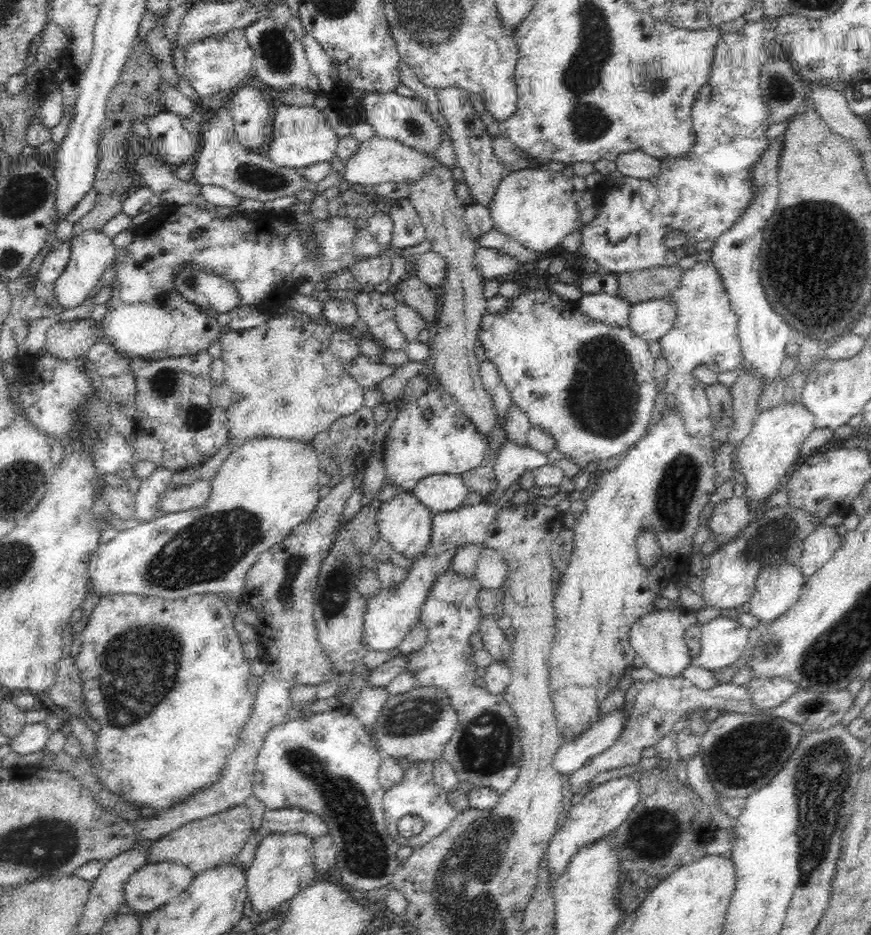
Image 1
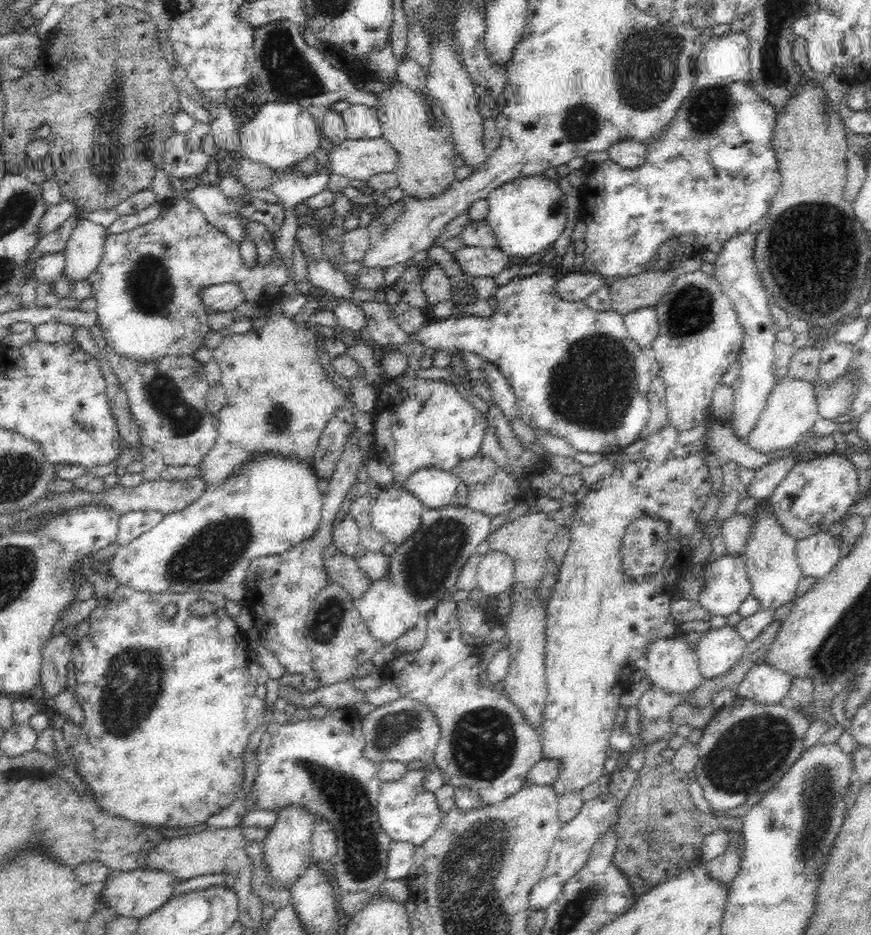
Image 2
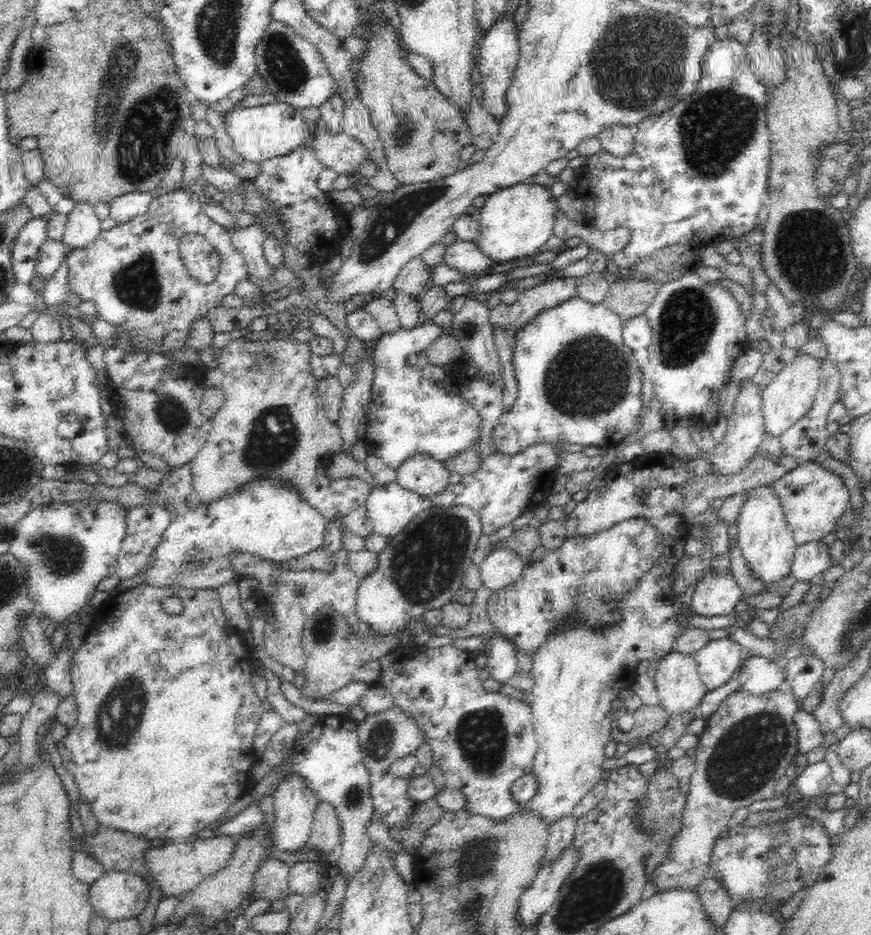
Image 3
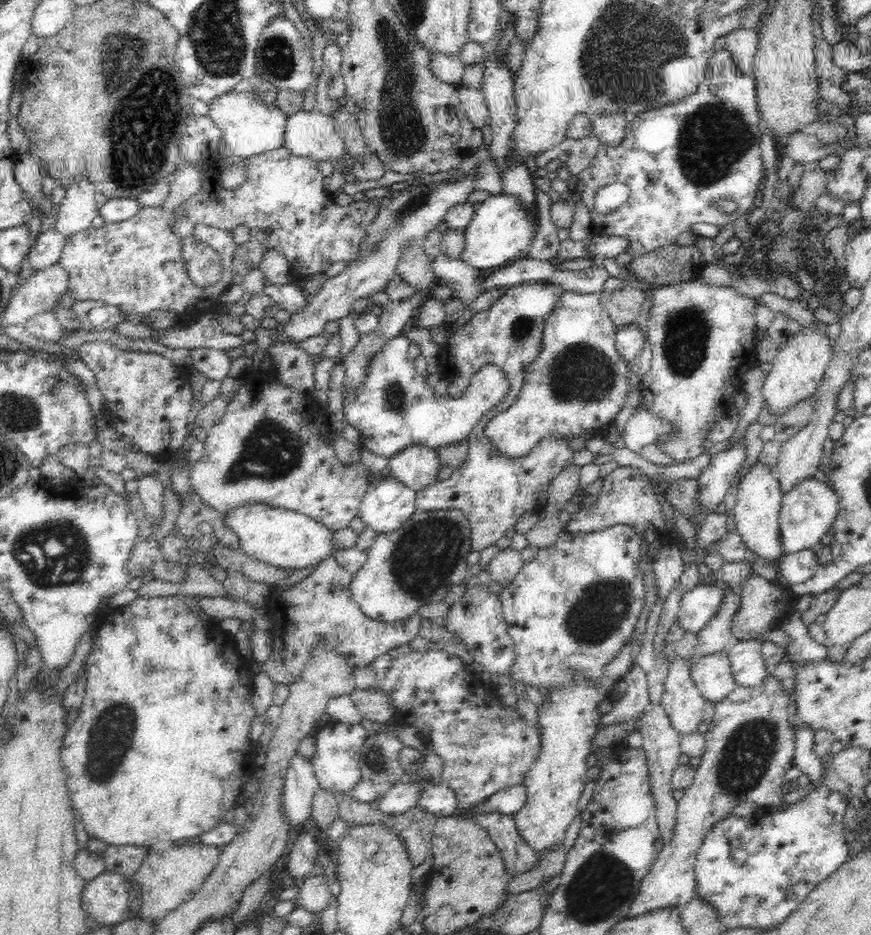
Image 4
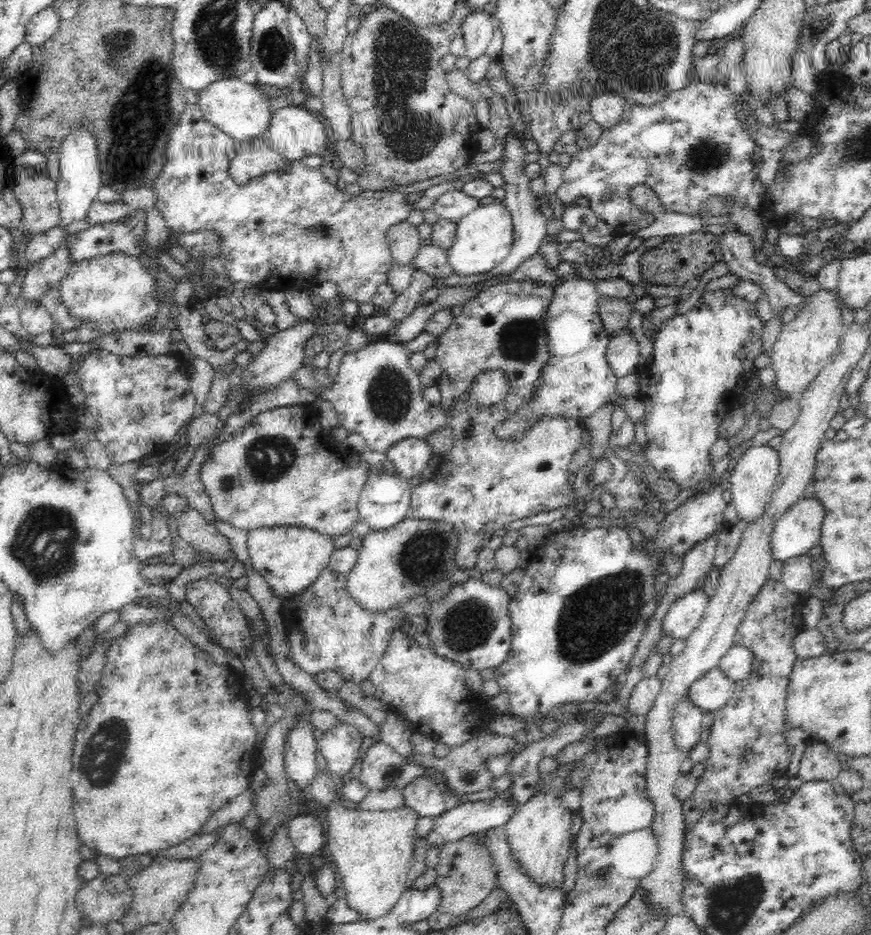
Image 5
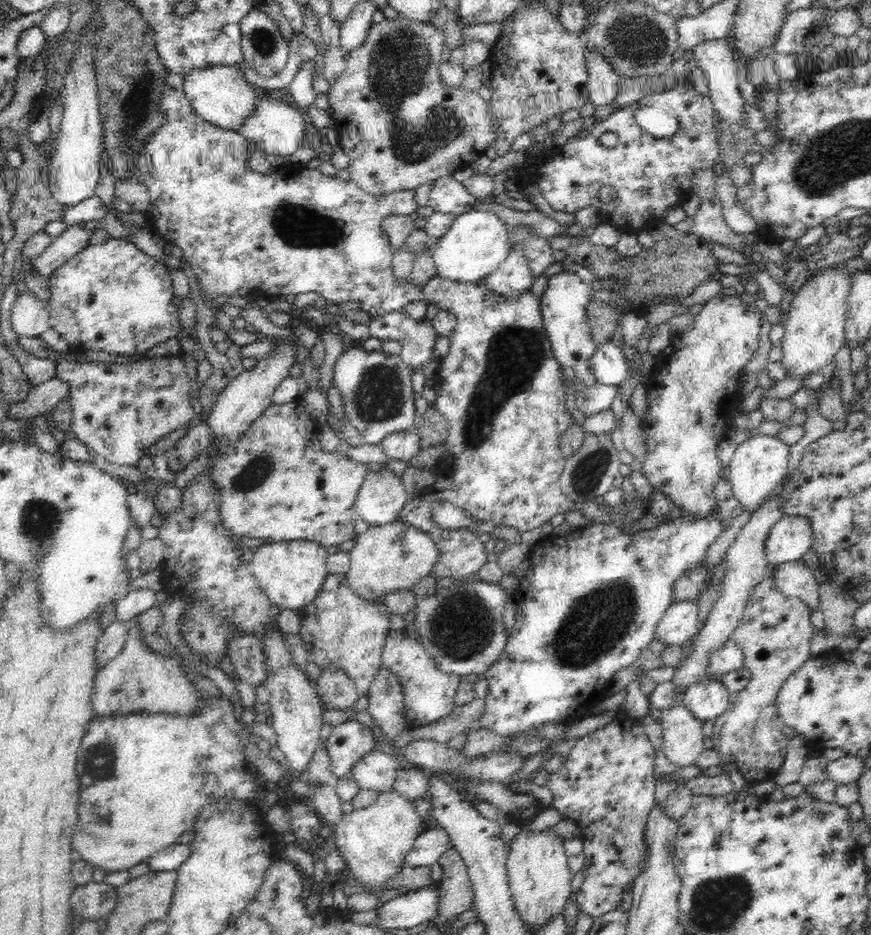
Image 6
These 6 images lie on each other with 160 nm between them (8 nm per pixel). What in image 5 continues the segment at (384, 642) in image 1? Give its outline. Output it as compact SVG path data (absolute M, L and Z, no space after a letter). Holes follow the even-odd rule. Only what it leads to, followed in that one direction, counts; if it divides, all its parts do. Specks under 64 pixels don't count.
M410 516L388 530L370 530L362 538L357 562L347 574L347 593L360 607L372 613L400 608L408 600L424 596L428 588L432 588L440 580L448 579L451 572L459 569L456 565L458 542L458 531L454 529L454 525L444 521L412 519Z

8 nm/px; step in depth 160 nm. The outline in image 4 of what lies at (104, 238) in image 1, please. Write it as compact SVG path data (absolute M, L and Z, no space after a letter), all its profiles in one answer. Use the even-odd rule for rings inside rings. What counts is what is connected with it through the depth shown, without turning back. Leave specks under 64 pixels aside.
M86 177L74 178L74 183L66 189L66 196L60 205L60 211L56 219L54 229L65 235L78 234L92 227L92 220L99 215L96 203L96 192L92 181Z

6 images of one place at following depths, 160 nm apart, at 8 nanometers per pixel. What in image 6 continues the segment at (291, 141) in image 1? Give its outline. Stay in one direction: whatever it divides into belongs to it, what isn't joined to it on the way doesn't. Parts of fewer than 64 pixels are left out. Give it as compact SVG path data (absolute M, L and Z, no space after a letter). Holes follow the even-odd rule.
M237 65L206 66L184 74L183 80L182 91L196 114L205 122L223 130L238 132L260 99L256 96L255 87L246 81L245 75Z

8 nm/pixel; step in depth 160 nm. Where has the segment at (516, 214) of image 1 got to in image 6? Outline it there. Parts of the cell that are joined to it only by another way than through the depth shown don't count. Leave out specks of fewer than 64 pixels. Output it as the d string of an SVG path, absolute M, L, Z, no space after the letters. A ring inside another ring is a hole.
M471 211L455 217L450 230L436 240L433 265L437 275L454 282L476 283L493 274L509 256L509 226L492 211Z

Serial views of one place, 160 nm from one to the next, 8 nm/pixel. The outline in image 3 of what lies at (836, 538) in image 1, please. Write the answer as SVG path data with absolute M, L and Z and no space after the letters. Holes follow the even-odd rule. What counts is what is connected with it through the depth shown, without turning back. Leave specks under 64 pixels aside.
M822 539L797 546L790 568L791 575L798 582L806 582L818 574L826 573L835 564L828 547Z

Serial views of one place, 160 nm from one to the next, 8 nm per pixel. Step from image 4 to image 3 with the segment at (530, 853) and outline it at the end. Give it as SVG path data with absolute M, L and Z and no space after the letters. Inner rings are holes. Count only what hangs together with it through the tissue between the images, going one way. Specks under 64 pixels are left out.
M400 644L396 647L394 652L391 651L390 654L384 654L382 658L379 658L381 674L377 685L388 689L389 692L392 693L395 706L412 717L412 719L420 725L420 729L424 731L424 737L427 739L427 743L430 744L432 753L434 753L433 760L435 764L444 770L446 786L448 788L460 789L460 791L464 793L464 796L466 796L466 810L470 811L472 814L482 814L484 817L492 819L495 823L515 815L518 809L521 808L521 805L516 803L516 800L512 797L512 783L516 782L521 776L531 772L534 758L539 748L537 736L535 735L533 712L530 703L520 701L515 697L502 695L499 692L486 692L482 682L484 672L478 669L478 666L476 666L473 660L472 653L468 651L465 652L464 650L460 650L460 648L447 645L440 646L440 648L424 648L424 652L402 652L402 647L403 644Z

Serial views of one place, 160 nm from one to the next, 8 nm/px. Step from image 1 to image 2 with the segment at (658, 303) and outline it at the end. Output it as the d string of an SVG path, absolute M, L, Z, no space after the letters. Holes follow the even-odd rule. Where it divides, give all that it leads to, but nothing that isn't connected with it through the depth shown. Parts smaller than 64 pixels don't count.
M642 307L624 315L626 330L632 340L642 348L651 346L651 342L656 340L660 321L656 315L655 307Z

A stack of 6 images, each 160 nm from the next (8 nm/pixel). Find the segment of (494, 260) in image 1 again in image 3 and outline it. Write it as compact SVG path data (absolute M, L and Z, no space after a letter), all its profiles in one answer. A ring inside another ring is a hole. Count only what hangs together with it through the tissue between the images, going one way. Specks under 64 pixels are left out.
M456 240L444 247L443 256L448 266L460 271L465 277L491 271L498 264L485 256L476 243L468 240Z

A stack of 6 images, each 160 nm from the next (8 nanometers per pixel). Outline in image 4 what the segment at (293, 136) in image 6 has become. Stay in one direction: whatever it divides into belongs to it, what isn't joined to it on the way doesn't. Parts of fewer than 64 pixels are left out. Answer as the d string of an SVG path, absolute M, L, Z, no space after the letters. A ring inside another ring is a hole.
M316 110L288 114L284 148L300 158L332 164L342 160L347 150L333 118Z

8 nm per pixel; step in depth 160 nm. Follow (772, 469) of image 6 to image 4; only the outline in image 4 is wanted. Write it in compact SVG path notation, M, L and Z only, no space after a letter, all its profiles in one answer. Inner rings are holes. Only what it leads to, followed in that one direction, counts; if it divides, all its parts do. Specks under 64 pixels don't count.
M756 462L749 472L741 478L736 504L731 511L736 522L735 530L742 537L746 548L756 556L760 556L762 560L766 560L768 566L776 567L776 560L783 558L782 545L780 545L780 521L778 521L782 497L777 476L772 473L767 464Z

